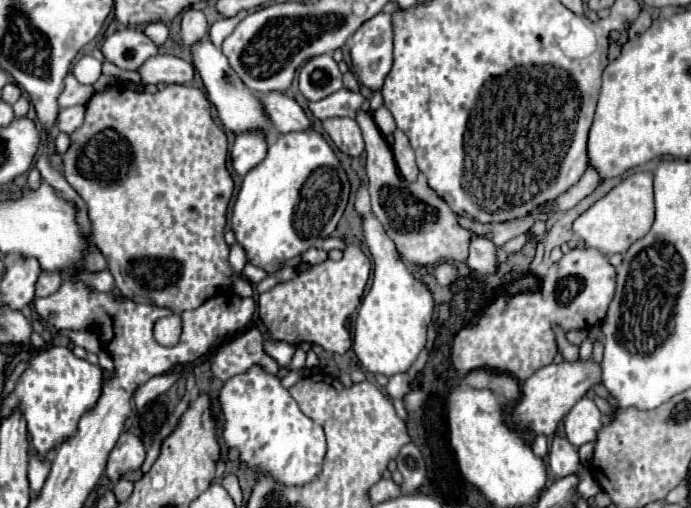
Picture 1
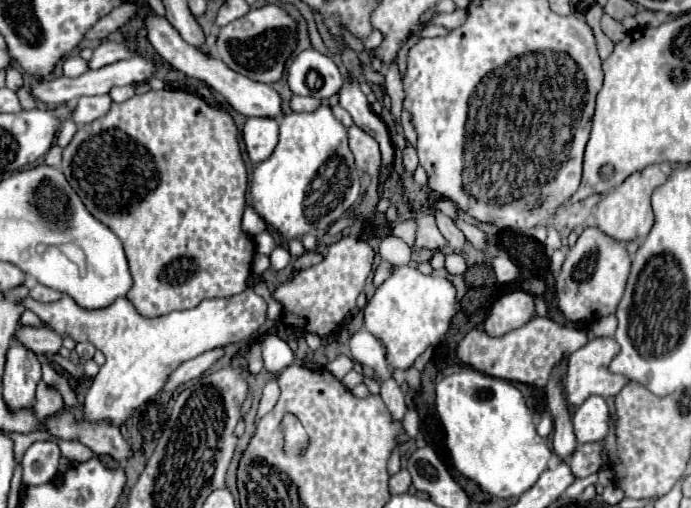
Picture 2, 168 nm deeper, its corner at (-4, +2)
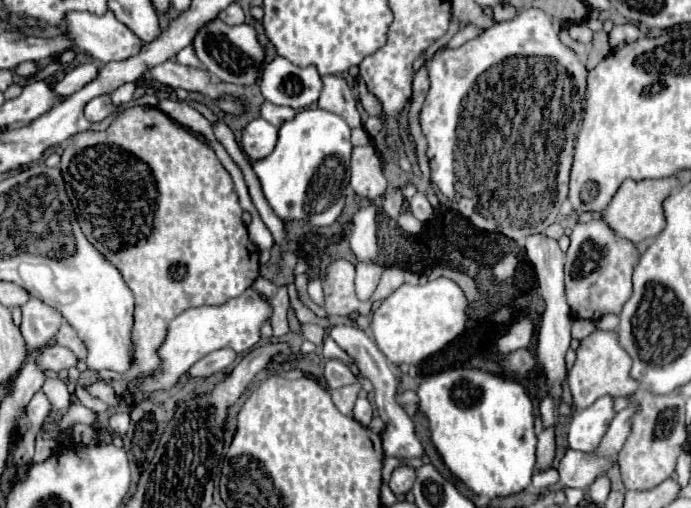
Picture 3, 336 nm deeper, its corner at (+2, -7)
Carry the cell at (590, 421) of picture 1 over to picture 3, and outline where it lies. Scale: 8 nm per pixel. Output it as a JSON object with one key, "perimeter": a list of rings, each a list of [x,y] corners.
{"perimeter":[[[599,398],[591,406],[577,410],[571,418],[567,432],[569,448],[579,452],[593,452],[595,446],[601,442],[603,434],[607,432],[613,416],[613,398]]]}

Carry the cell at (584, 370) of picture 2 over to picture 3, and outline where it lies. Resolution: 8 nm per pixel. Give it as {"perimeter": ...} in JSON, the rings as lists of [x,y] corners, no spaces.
{"perimeter":[[[595,330],[591,336],[581,340],[581,346],[577,350],[577,360],[573,368],[569,370],[569,390],[573,396],[573,408],[583,410],[591,406],[597,398],[601,396],[629,396],[633,394],[639,384],[629,376],[631,370],[631,358],[627,352],[619,346],[617,342],[617,332],[605,332],[605,330]]]}

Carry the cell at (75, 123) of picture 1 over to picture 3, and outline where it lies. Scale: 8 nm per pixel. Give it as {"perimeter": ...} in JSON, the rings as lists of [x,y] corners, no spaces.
{"perimeter":[[[97,96],[85,106],[85,118],[89,122],[101,122],[113,112],[113,104],[109,96]]]}

